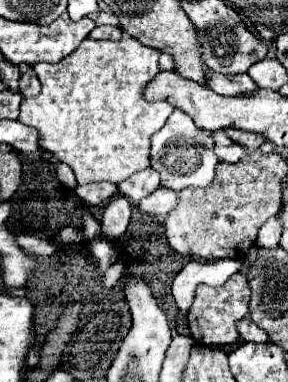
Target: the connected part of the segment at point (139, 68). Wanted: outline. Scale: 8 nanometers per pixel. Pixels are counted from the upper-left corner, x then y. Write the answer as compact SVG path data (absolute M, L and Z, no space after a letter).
M123 35L119 41L85 39L77 51L59 63L35 63L33 69L43 85L37 97L21 101L19 121L41 133L41 147L53 153L61 163L67 163L77 179L77 185L109 181L119 185L137 171L151 167L151 135L157 133L173 107L169 103L147 103L143 99L145 85L159 73L159 51L141 45L137 39Z

